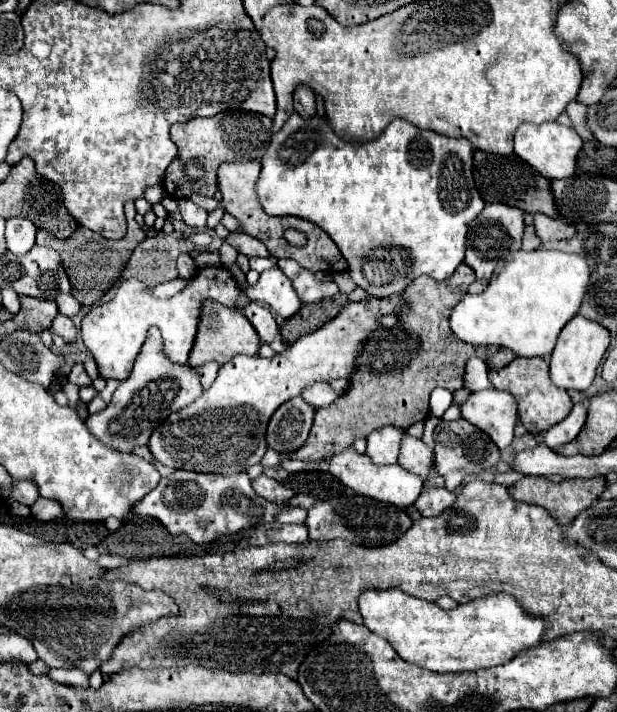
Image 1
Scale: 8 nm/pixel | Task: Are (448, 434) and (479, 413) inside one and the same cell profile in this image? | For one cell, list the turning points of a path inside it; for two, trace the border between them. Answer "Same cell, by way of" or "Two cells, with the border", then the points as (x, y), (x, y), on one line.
Two cells, with the border (462, 418), (477, 429), (487, 433), (500, 450)

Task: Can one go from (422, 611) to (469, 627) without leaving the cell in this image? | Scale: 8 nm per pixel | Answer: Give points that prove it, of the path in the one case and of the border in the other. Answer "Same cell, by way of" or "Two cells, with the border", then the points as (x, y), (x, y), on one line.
Same cell, by way of (457, 625)

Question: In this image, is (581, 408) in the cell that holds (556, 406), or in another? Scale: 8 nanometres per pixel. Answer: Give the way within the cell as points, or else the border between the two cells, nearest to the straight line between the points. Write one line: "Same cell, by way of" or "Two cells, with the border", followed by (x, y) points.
Two cells, with the border (540, 437), (545, 431), (563, 421), (569, 415), (574, 405)

